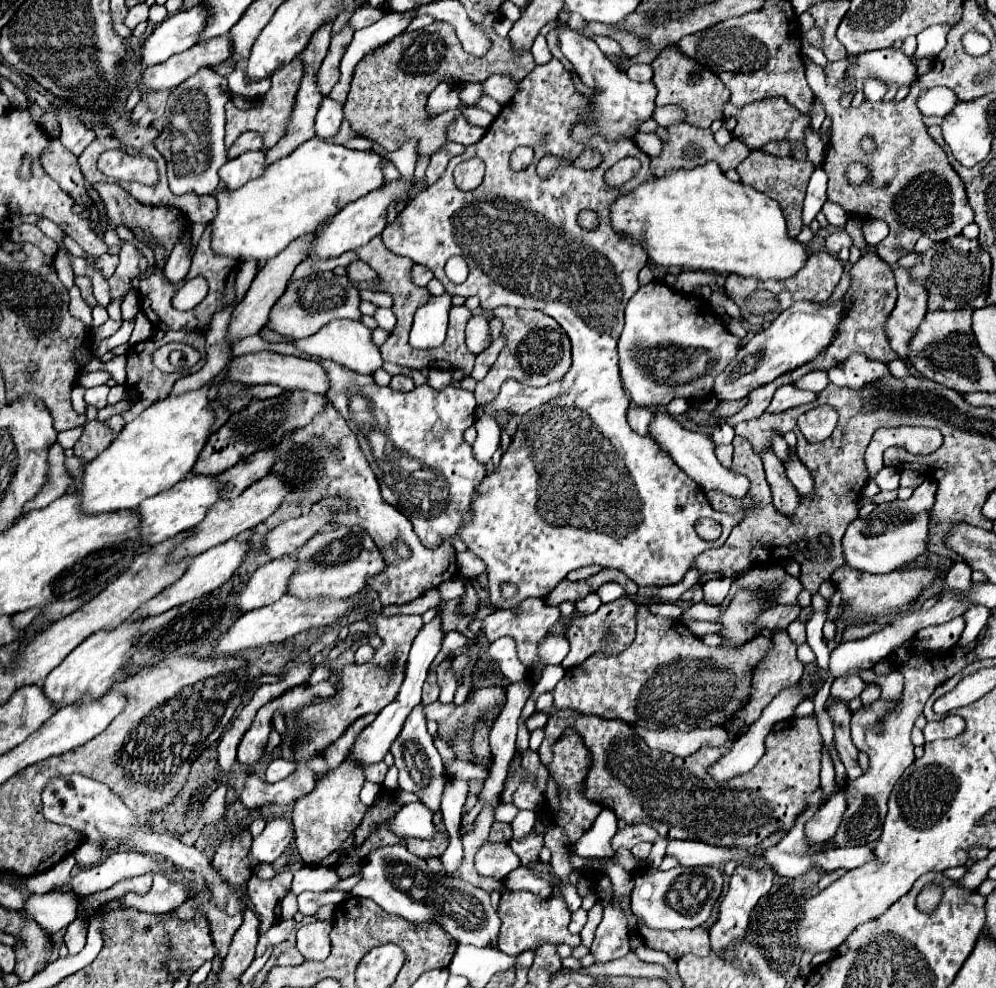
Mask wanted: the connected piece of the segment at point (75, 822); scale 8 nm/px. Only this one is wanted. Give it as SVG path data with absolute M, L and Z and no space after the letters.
M80 773L58 777L56 781L52 781L44 789L42 805L44 805L44 817L48 821L58 823L58 825L70 825L72 829L82 831L86 835L86 839L90 839L90 841L104 843L104 839L108 839L108 837L124 839L122 843L128 845L130 849L136 849L140 853L150 853L150 855L156 855L156 857L166 857L182 869L200 873L204 877L204 881L210 889L210 895L212 895L212 899L214 899L214 903L218 905L220 911L224 911L228 915L236 915L236 913L244 911L244 907L240 905L240 897L238 897L236 889L232 885L228 885L220 877L220 873L216 873L212 869L210 859L202 851L198 851L196 847L188 847L188 845L180 843L178 837L170 837L166 833L154 831L148 825L140 825L140 821L136 821L136 817L132 817L132 811L120 801L120 797L116 797L108 789L108 785L98 783L98 781L94 781L90 777L84 777Z

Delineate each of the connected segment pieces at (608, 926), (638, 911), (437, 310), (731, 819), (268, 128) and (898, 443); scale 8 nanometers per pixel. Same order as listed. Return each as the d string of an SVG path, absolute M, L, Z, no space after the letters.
M612 899L612 903L604 909L602 923L596 929L594 943L590 947L590 953L594 955L594 963L616 961L630 951L626 923L628 921L626 921L620 901Z
M676 867L676 869L670 869L670 871L660 871L660 869L648 869L640 875L634 877L636 881L636 887L634 887L634 899L632 899L632 911L638 919L644 919L646 927L650 929L694 929L698 925L702 925L710 913L712 913L712 907L716 905L718 897L720 897L720 891L722 891L722 877L718 877L718 873L714 871L712 873L712 901L710 903L700 903L700 907L696 909L696 913L692 917L688 915L682 915L680 911L676 911L674 907L668 905L666 901L666 895L670 891L670 887L676 883L676 879L680 875L686 875L686 873L702 873L702 867L696 867L696 869L686 869L686 867Z
M450 295L430 297L426 305L418 307L414 313L414 325L410 331L410 345L416 349L432 349L444 343L448 328Z
M574 709L564 711L550 711L548 725L544 727L546 737L538 749L540 759L544 765L552 759L552 741L560 737L560 731L564 731L568 725L574 725L580 737L584 739L584 745L592 753L592 769L586 777L586 797L590 801L596 801L598 805L612 809L618 819L626 823L646 823L654 827L660 837L668 839L690 839L690 841L702 841L714 847L736 847L736 849L750 849L756 847L756 843L762 841L762 837L768 837L768 833L774 833L780 829L780 825L792 825L796 823L798 815L804 811L804 797L808 793L814 793L814 787L820 787L820 757L822 757L822 737L818 733L816 717L792 717L788 721L780 721L774 725L774 729L766 737L766 751L762 759L752 767L752 771L734 777L730 781L716 781L712 775L708 775L708 767L714 765L720 757L724 757L730 747L736 741L736 735L730 731L730 739L720 745L704 745L696 753L688 757L676 757L672 753L658 753L654 749L648 749L640 737L628 729L624 721L610 721L598 715L584 715Z
M296 57L272 75L270 91L264 97L256 99L254 109L240 111L234 107L232 101L228 101L228 105L226 105L226 147L230 147L236 141L236 137L240 137L246 131L260 133L264 139L264 147L268 147L268 149L272 145L276 145L276 141L284 135L284 125L288 123L288 117L292 113L292 101L294 101L296 89L300 87L300 77L302 77L302 65L300 65L300 57Z
M911 426L881 427L874 433L864 455L868 477L874 477L882 469L882 453L888 447L902 447L914 455L930 455L940 449L942 444L943 436L937 429Z

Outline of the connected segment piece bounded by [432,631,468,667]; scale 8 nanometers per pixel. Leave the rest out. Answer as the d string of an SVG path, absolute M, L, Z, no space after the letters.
M450 631L450 633L446 633L446 637L444 637L444 641L442 641L442 649L440 649L440 653L436 655L432 667L438 667L438 665L440 665L452 651L464 647L466 643L468 643L468 639L466 639L462 633L458 633L458 631Z

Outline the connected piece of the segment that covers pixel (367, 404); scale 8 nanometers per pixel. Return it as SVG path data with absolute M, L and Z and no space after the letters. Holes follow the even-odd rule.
M320 361L320 365L324 365L324 369L328 369L328 375L330 375L330 389L328 389L326 397L334 403L336 411L346 419L350 429L356 433L360 449L380 483L384 501L390 505L394 505L394 501L396 501L396 509L400 509L400 513L408 515L408 519L412 521L414 531L420 537L424 547L434 549L436 545L440 545L440 541L444 541L444 537L452 537L454 549L466 551L468 547L460 541L458 529L462 525L464 513L470 509L470 499L474 495L476 485L486 475L484 463L474 459L472 447L462 437L464 431L470 425L474 425L474 421L476 421L474 395L460 387L446 387L442 391L436 391L430 385L420 385L414 391L402 393L402 391L394 391L390 387L380 387L374 383L372 375L360 375L360 373L350 371L334 361ZM352 397L360 397L358 401L362 405L352 407L352 403L354 403ZM374 437L386 439L382 453L376 453L372 449Z

